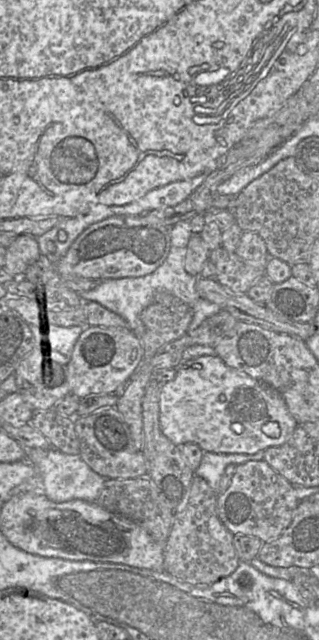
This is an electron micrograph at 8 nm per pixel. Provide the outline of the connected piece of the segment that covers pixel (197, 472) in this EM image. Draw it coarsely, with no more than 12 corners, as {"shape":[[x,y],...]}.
{"shape":[[204,452],[194,475],[207,481],[217,493],[230,464],[263,460],[255,454]]}

